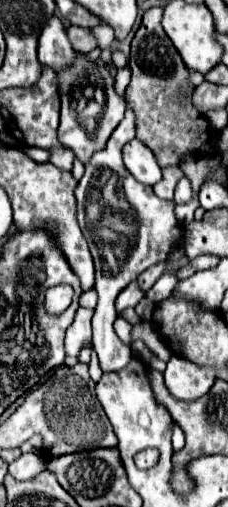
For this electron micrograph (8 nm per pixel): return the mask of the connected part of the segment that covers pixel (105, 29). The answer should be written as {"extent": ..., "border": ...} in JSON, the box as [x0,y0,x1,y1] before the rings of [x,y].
{"extent":[93,26,115,50],"border":[[[99,26],[99,28],[93,28],[93,34],[97,36],[97,40],[99,40],[99,48],[101,50],[105,50],[105,48],[109,48],[111,44],[113,44],[113,40],[115,40],[115,34],[113,34],[113,28],[111,26]]]}

